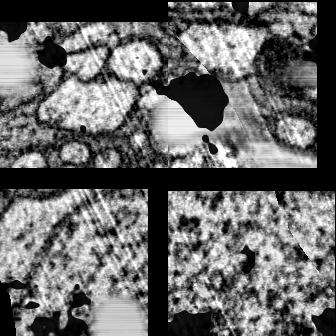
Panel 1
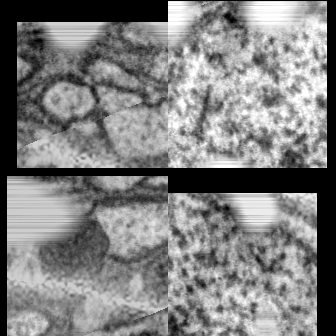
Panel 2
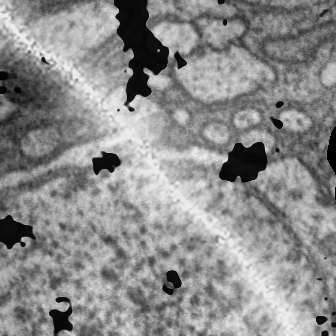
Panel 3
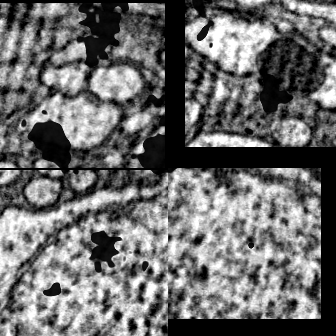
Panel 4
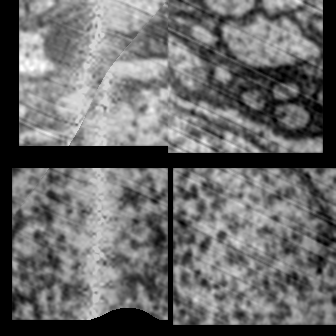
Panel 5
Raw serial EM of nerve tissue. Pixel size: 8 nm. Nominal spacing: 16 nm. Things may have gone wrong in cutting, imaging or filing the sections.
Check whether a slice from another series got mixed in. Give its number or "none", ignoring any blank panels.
none

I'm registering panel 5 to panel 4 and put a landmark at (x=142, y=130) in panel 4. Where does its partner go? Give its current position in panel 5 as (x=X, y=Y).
(x=196, y=43)

